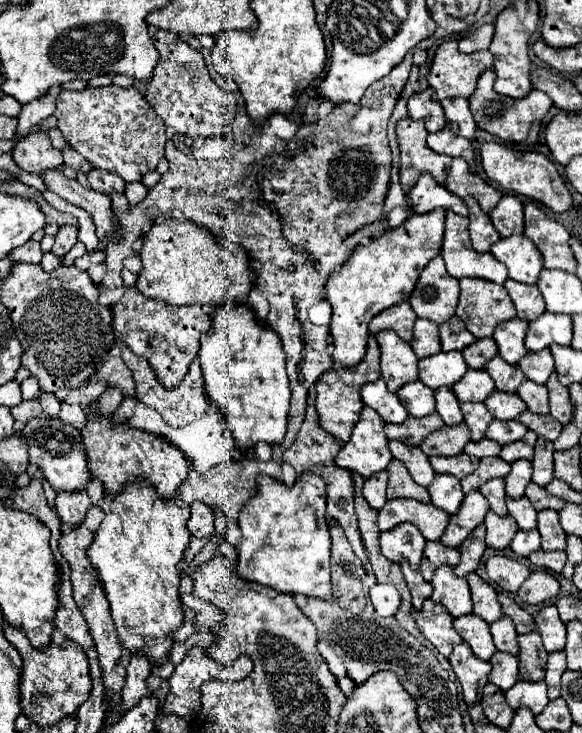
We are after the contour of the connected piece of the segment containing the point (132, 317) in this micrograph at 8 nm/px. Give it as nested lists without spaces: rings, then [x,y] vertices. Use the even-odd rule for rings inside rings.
[[[132,286],[126,288],[122,300],[112,308],[112,326],[122,334],[122,342],[134,354],[148,358],[164,388],[176,388],[198,354],[200,334],[210,332],[210,316],[204,314],[198,304],[170,306],[162,300],[144,298],[144,294]]]

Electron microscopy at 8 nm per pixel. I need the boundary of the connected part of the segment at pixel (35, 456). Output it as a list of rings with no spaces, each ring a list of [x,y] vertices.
[[[32,418],[22,432],[30,444],[28,456],[30,462],[34,462],[44,478],[52,484],[52,488],[56,492],[78,492],[78,490],[86,490],[92,474],[88,468],[88,458],[86,458],[86,450],[84,450],[84,442],[80,436],[80,430],[64,424],[58,418]]]

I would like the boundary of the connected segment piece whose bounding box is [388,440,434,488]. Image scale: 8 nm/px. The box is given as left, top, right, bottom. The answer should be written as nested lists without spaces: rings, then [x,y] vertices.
[[[390,440],[388,448],[396,460],[404,462],[404,466],[408,468],[414,482],[418,482],[424,488],[432,482],[432,478],[434,478],[432,466],[428,462],[428,456],[418,446],[406,446],[398,440]]]

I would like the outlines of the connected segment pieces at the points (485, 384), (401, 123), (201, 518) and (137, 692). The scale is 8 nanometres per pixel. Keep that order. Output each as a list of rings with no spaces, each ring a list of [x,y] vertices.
[[[468,370],[462,380],[452,386],[460,402],[484,402],[494,392],[494,380],[486,370]]]
[[[412,118],[398,120],[396,136],[400,144],[400,184],[412,188],[412,184],[416,184],[418,176],[424,172],[432,174],[432,178],[442,184],[452,158],[446,154],[436,154],[428,148],[428,132],[424,122]]]
[[[196,502],[196,504],[190,506],[190,512],[192,514],[190,514],[190,520],[186,524],[188,532],[192,536],[198,536],[198,538],[202,538],[202,536],[210,538],[212,532],[214,532],[214,512],[212,512],[212,508],[208,508],[202,502]]]
[[[134,654],[126,668],[126,684],[124,684],[120,708],[130,710],[132,706],[136,706],[140,702],[140,698],[150,694],[150,690],[146,686],[146,678],[150,674],[152,674],[152,664],[148,662],[148,656]]]

